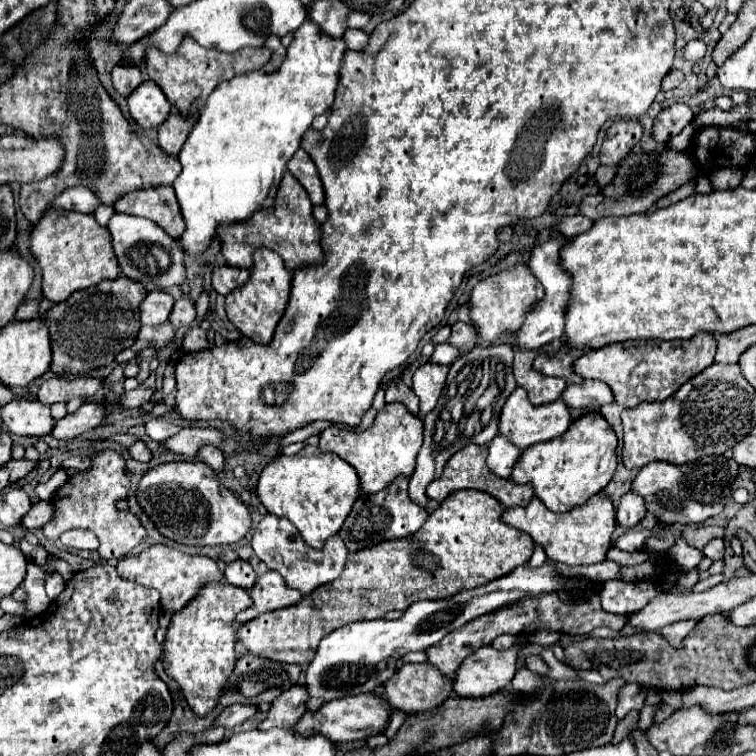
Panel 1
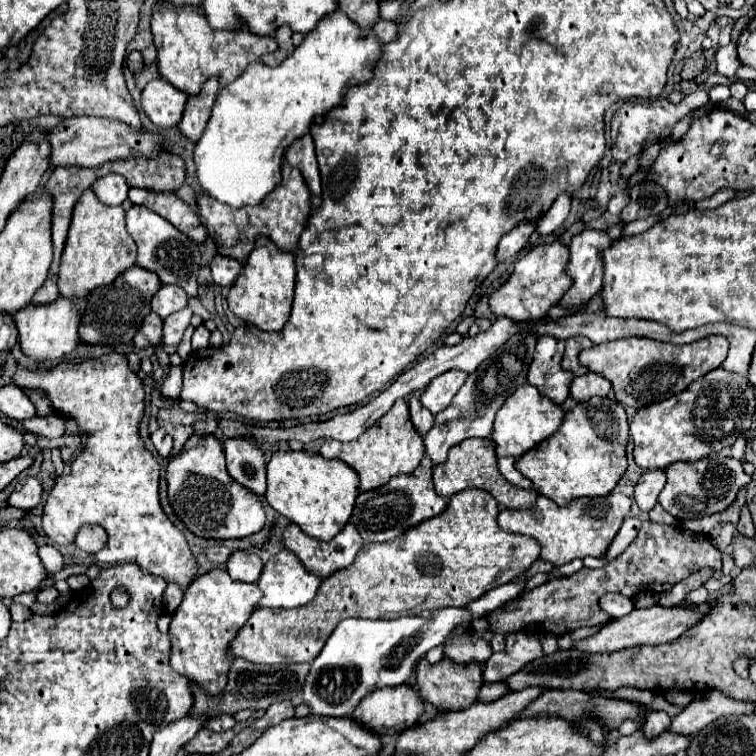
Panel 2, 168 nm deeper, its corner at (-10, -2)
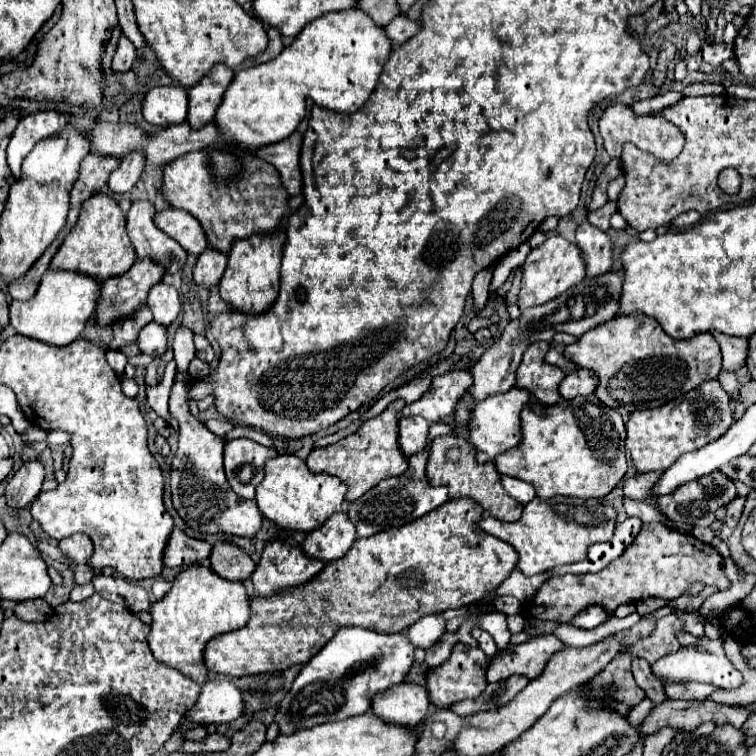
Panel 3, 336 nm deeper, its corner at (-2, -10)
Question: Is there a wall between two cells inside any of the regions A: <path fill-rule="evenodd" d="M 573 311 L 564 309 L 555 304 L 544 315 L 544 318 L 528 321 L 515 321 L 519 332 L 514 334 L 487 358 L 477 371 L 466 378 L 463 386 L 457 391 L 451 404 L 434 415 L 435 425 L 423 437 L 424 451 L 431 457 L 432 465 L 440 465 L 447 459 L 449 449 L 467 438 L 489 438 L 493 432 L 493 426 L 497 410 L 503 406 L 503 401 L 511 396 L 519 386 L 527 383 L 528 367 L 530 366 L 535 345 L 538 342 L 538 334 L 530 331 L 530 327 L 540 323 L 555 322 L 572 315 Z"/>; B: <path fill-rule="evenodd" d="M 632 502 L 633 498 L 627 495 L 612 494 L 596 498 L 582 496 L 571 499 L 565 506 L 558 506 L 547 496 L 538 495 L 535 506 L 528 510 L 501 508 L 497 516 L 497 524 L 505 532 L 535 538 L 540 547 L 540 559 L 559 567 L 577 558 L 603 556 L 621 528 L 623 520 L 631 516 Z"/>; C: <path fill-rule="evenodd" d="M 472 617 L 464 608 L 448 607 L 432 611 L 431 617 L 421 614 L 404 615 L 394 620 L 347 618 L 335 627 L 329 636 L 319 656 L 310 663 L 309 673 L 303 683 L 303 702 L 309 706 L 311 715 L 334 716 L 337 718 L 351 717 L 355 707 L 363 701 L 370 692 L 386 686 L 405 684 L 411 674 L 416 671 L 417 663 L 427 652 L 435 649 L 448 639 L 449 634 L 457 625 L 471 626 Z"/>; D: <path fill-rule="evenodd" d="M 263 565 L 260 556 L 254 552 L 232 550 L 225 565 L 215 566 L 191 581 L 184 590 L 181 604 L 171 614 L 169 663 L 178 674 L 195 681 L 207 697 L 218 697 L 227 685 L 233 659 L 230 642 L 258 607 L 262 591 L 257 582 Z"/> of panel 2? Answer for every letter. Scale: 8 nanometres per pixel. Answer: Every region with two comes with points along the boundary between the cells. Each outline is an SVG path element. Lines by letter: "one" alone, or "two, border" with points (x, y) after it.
A: one
B: one
C: one
D: two, border (223, 566), (235, 580), (256, 583)

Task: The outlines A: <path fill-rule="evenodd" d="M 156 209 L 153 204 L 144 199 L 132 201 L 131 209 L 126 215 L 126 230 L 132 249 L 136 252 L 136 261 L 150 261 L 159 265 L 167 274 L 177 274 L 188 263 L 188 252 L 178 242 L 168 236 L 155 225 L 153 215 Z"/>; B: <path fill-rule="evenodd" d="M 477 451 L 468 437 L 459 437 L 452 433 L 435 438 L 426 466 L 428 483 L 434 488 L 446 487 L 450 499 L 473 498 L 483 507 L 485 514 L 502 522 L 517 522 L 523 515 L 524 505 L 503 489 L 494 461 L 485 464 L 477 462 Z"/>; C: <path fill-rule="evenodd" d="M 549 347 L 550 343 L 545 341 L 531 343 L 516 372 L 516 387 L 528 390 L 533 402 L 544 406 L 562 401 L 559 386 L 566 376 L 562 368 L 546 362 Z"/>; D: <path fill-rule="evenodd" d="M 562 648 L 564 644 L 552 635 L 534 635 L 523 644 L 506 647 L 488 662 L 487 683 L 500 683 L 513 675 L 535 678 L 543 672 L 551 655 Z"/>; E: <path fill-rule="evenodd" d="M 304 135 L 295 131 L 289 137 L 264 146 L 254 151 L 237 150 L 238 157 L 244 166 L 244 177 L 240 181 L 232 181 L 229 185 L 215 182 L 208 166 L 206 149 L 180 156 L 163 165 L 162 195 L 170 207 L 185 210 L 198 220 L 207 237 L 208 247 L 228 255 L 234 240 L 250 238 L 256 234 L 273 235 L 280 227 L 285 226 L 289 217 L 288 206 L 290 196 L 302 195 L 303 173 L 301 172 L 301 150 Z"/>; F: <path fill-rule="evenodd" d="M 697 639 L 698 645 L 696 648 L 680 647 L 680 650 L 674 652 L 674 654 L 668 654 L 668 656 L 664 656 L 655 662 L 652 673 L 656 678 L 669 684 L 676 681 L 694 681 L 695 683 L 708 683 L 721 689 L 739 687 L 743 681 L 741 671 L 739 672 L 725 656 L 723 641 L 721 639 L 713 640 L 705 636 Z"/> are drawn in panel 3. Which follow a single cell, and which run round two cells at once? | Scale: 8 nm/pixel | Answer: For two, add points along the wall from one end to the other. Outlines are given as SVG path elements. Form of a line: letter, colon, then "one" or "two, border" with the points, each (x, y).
A: one
B: one
C: one
D: one
E: two, border (253, 153), (268, 161), (276, 169), (282, 185), (290, 195)
F: one

